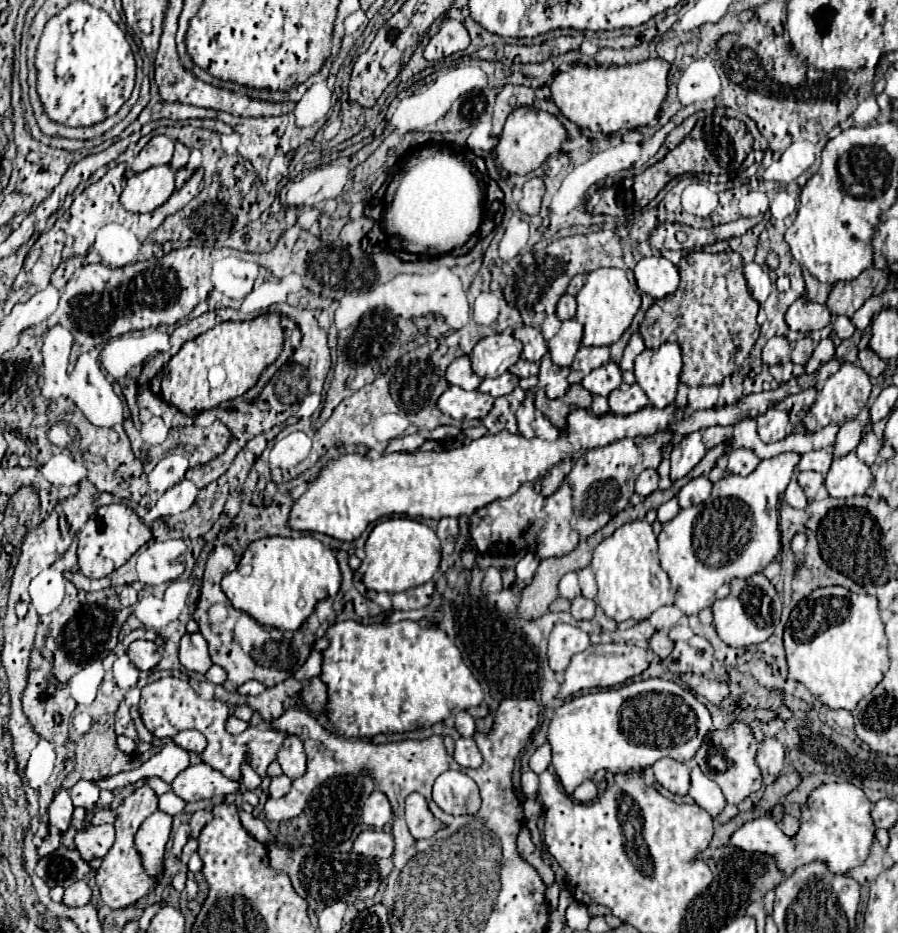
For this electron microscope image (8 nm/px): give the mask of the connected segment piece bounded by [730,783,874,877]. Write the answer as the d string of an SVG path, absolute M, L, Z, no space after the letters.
M828 783L814 789L808 797L796 837L786 837L770 817L762 815L734 831L730 843L742 851L772 855L786 877L790 877L790 873L794 873L798 865L808 865L810 861L826 863L830 873L846 873L862 865L870 853L870 845L874 839L874 821L870 817L870 809L872 803L862 789L854 787L852 783Z

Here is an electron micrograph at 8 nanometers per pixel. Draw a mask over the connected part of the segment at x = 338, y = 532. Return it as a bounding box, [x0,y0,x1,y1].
[288,407,684,541]

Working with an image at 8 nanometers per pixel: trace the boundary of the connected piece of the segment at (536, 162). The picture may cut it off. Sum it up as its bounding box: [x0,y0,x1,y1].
[494,107,568,175]

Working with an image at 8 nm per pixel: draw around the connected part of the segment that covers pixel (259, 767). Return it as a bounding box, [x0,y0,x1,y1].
[140,677,284,781]

